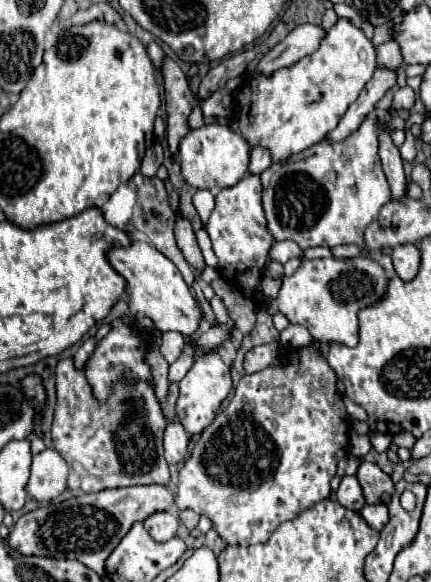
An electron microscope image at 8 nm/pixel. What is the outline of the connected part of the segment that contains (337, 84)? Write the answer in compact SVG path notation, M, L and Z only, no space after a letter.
M338 19L338 23L326 33L326 37L320 41L320 47L312 55L306 55L288 69L276 71L272 77L254 77L240 87L240 91L236 93L236 117L240 121L242 137L252 147L262 145L270 149L274 161L286 161L290 155L296 155L320 143L322 139L326 139L330 131L336 129L346 109L358 99L366 81L372 77L374 67L376 67L374 45L348 19Z

